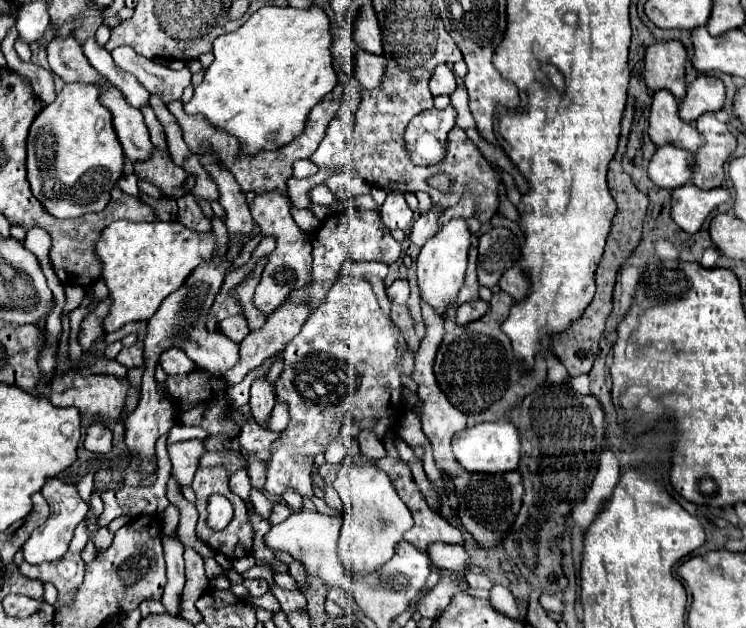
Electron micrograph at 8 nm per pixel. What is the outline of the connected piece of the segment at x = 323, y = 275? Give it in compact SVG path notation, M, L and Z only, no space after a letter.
M348 209L344 215L328 217L322 227L312 237L312 279L314 285L307 285L292 291L287 301L308 301L310 311L324 302L328 289L336 283L344 261L382 261L387 265L394 263L401 254L401 245L382 225L378 211L360 211Z

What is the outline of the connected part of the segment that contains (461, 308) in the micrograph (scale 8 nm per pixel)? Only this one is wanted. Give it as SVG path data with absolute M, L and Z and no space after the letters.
M482 299L458 305L456 325L468 325L468 321L476 321L476 317L482 317L486 311L488 311L488 303L482 301Z

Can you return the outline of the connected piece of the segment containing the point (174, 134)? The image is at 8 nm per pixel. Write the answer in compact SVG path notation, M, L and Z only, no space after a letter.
M150 95L150 107L154 109L158 121L162 123L164 127L164 133L166 133L166 143L168 143L168 149L172 153L172 157L176 159L178 165L182 165L182 161L190 155L190 151L186 149L184 145L184 139L182 139L182 129L180 125L176 125L176 119L172 117L172 113L168 113L166 105L156 97L156 95Z

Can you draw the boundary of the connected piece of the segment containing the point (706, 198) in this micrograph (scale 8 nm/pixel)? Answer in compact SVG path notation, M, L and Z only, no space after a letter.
M686 183L682 187L672 189L672 219L680 225L686 233L696 233L706 215L716 209L718 205L726 203L730 199L730 193L722 187L716 189L698 189L692 183Z

